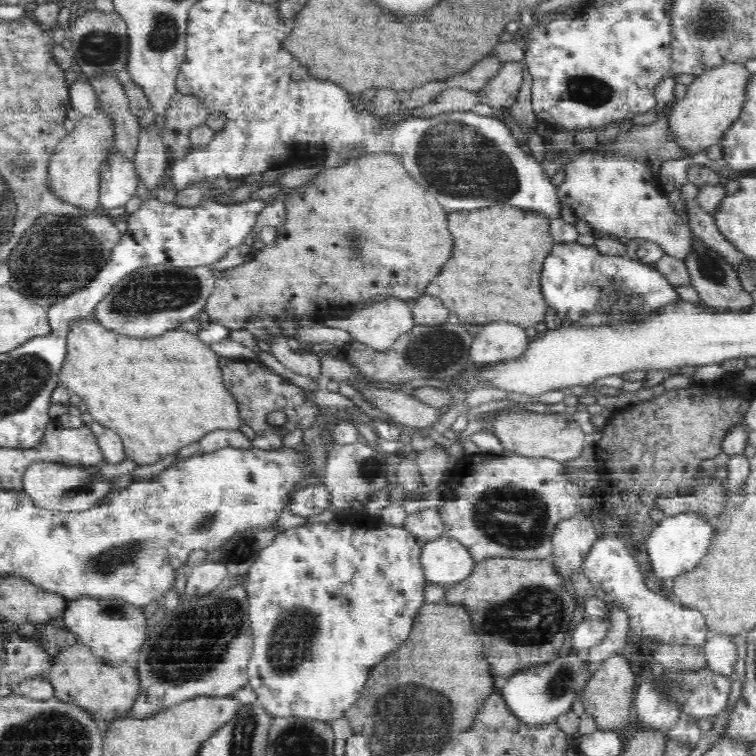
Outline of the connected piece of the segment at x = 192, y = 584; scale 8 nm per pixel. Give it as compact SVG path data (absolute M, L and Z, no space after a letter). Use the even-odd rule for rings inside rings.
M202 560L187 567L186 594L200 596L214 590L216 586L226 584L229 578L228 569L224 564L210 560Z

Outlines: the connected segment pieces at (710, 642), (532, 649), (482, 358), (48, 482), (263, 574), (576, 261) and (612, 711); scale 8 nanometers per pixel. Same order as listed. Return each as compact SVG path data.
M711 634L702 647L708 669L726 676L735 672L735 664L740 659L731 635Z
M489 557L478 561L464 580L449 586L447 604L460 604L472 618L474 632L484 642L484 656L494 676L509 677L516 671L545 664L558 655L573 616L569 582L558 574L553 560L517 560Z
M506 322L485 324L473 336L469 364L476 364L477 369L478 364L517 359L526 354L528 344L529 338L521 326Z
M38 461L26 468L23 478L25 493L41 509L80 512L95 507L110 492L112 484L98 473L86 472L80 465Z
M366 511L339 513L329 522L304 523L290 527L263 548L258 558L247 572L247 598L250 600L250 622L252 622L252 636L254 636L252 654L247 666L249 685L254 689L257 703L271 716L294 716L298 718L312 718L316 720L333 721L347 716L356 700L361 696L362 688L366 684L368 672L372 668L362 668L366 664L378 664L388 656L388 652L400 648L404 640L410 636L416 615L425 603L424 591L427 584L424 571L420 564L421 542L404 527L386 524L381 516L371 516Z
M576 241L554 244L544 260L542 292L546 303L566 325L618 325L636 319L658 316L664 308L685 302L668 283L668 278L656 271L654 263L643 264L628 256L610 256L601 253L595 245Z
M618 654L605 660L604 664L595 672L595 675L588 680L587 688L584 689L581 700L585 712L594 718L597 728L601 731L627 733L631 729L630 708L632 708L634 688L636 688L634 674L628 660Z

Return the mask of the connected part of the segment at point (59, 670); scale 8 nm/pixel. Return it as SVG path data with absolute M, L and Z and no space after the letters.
M82 644L64 648L52 661L53 665L46 678L54 687L56 698L86 709L97 722L112 722L128 716L126 712L131 710L130 706L136 702L140 692L138 674L134 668L105 664L89 647Z

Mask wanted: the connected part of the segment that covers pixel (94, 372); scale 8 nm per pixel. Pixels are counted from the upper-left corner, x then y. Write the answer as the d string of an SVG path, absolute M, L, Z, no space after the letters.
M92 316L78 319L69 332L67 358L58 373L61 384L84 400L94 421L121 436L126 458L138 466L154 464L176 450L198 443L212 431L240 430L243 418L239 403L223 383L218 355L197 335L178 328L148 339L124 338L105 330Z

